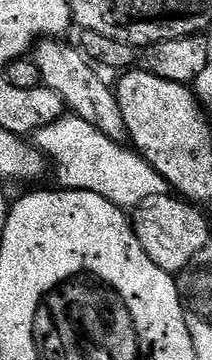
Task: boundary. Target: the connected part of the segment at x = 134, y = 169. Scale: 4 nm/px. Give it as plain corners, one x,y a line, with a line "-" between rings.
66,114
43,126
35,133
36,147
57,167
57,180
62,189
94,192
119,204
126,210
136,209
147,198
166,195
170,184
152,165
132,147
112,140
103,130
87,122
84,117

